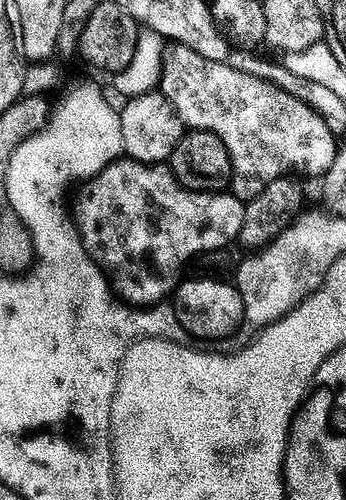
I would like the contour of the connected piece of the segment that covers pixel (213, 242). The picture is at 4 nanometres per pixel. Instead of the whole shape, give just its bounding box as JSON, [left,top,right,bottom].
[75,159,244,307]

